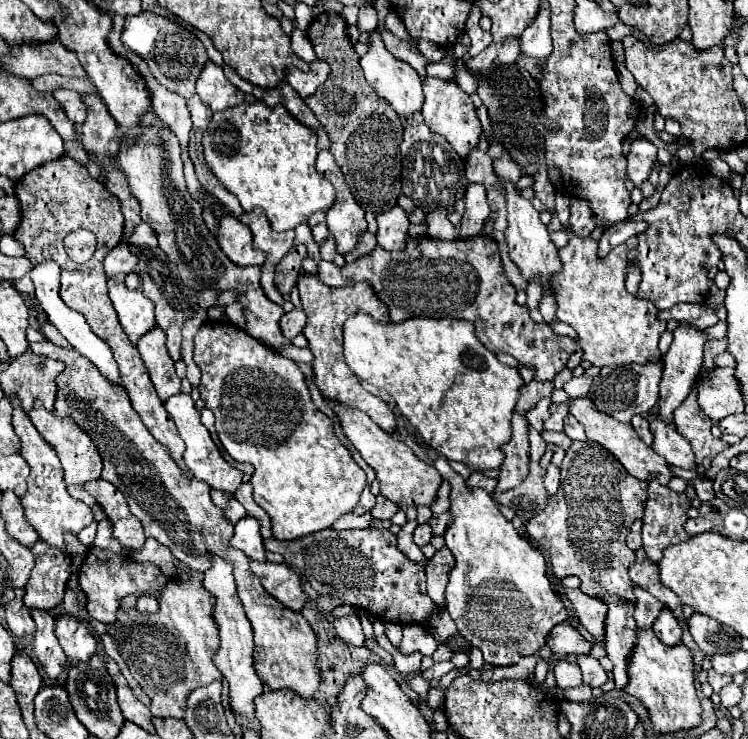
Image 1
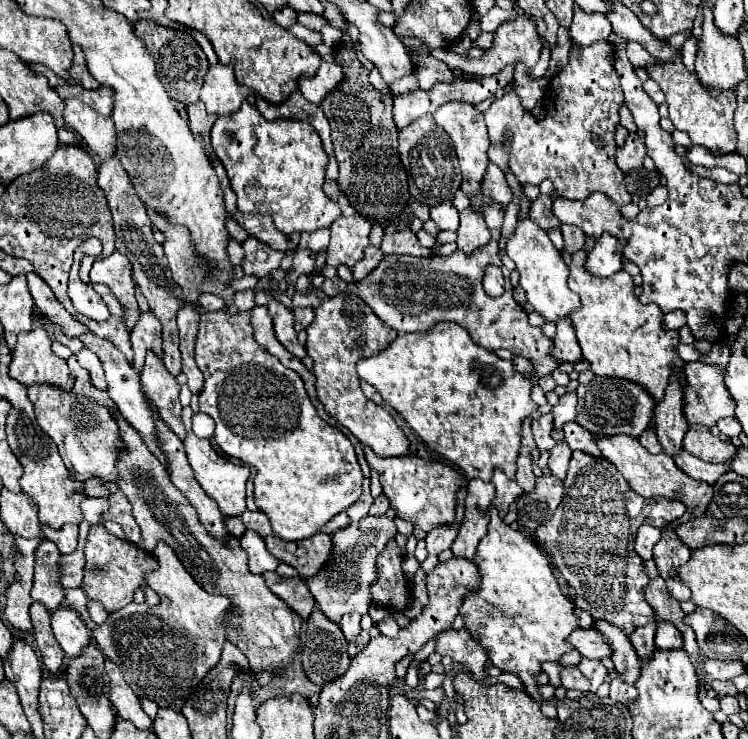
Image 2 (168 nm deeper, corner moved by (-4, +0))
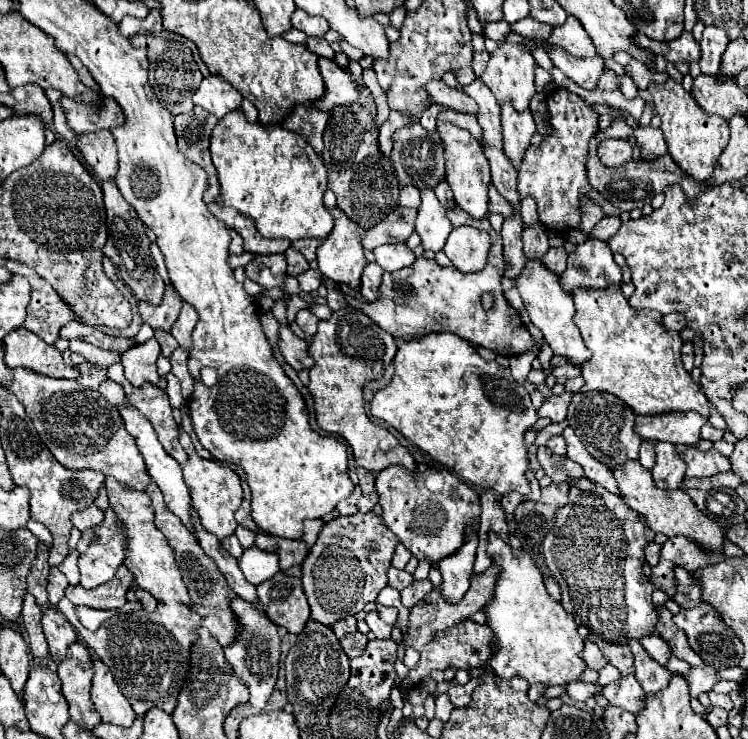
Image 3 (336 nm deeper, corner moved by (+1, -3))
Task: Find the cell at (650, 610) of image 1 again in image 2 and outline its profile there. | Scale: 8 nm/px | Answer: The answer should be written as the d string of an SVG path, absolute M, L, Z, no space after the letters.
M656 622L640 626L636 628L636 632L630 634L630 642L642 660L650 658L654 652L654 632L656 632Z

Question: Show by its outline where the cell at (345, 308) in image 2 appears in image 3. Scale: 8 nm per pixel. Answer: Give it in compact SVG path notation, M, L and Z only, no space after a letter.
M339 309L331 319L319 321L319 331L309 345L309 355L315 359L315 367L309 371L309 391L315 399L317 425L327 433L341 435L353 449L355 465L371 473L379 473L391 465L401 465L409 471L415 471L417 467L411 453L399 445L385 427L373 423L363 409L363 387L369 381L383 377L385 367L393 363L395 353L395 339L357 309Z

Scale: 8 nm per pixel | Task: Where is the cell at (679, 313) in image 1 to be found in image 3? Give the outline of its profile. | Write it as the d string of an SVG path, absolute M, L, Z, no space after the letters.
M669 313L669 315L665 315L665 317L663 317L663 323L665 323L665 327L671 329L671 331L683 331L683 329L687 327L685 317L679 315L679 313Z

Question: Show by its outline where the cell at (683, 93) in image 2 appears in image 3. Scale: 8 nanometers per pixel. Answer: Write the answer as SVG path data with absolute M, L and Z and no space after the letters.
M669 79L667 83L649 83L647 91L653 95L657 115L661 117L661 131L669 147L671 159L695 181L707 181L715 169L715 163L729 143L729 123L719 115L707 115L695 103L693 95L687 93L679 83Z

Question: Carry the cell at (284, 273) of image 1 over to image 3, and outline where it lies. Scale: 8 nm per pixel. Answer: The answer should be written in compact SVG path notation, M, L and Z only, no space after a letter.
M289 247L285 251L285 259L287 259L287 275L297 277L299 273L303 273L303 271L309 269L309 263L305 261L305 257L297 249L293 249L293 247Z

